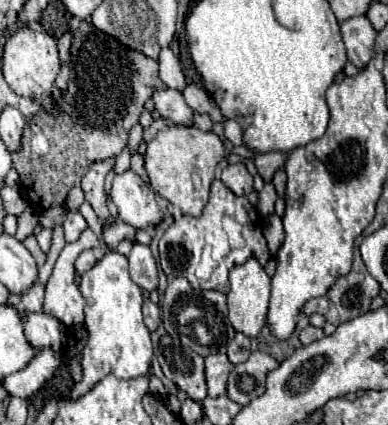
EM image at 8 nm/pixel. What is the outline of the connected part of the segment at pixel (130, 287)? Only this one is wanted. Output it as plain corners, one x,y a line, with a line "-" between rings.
108,250
88,272
80,278
80,292
86,300
84,314
86,314
86,330
88,330
88,342
82,350
82,382
76,383
72,388
72,398
78,400
84,392
92,390
104,376
114,374
116,378
134,378
140,374
146,374
150,370
152,360
152,342
150,332
142,322
142,290
138,284
132,282
128,274
128,258
122,256
118,250

